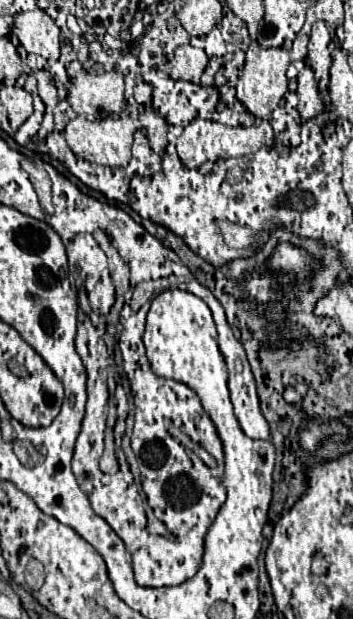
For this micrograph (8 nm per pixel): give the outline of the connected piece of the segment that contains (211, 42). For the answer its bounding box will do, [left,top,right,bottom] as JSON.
[201,16,241,58]

